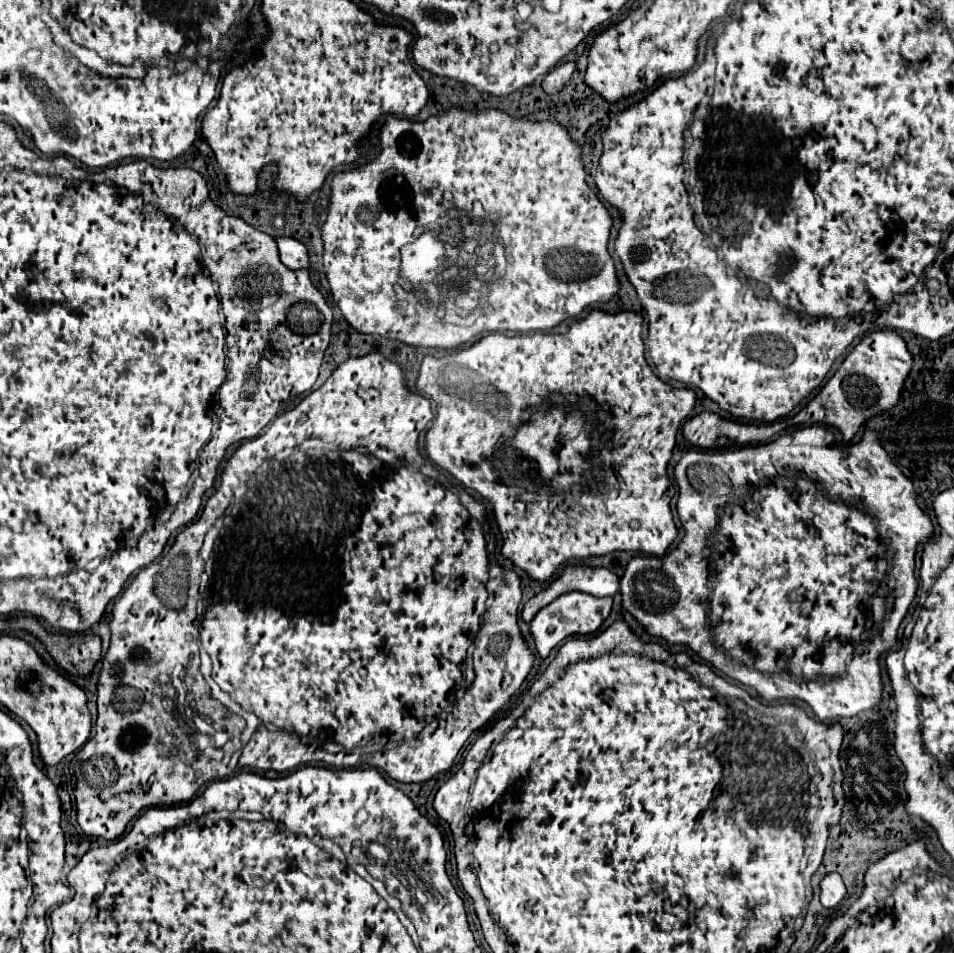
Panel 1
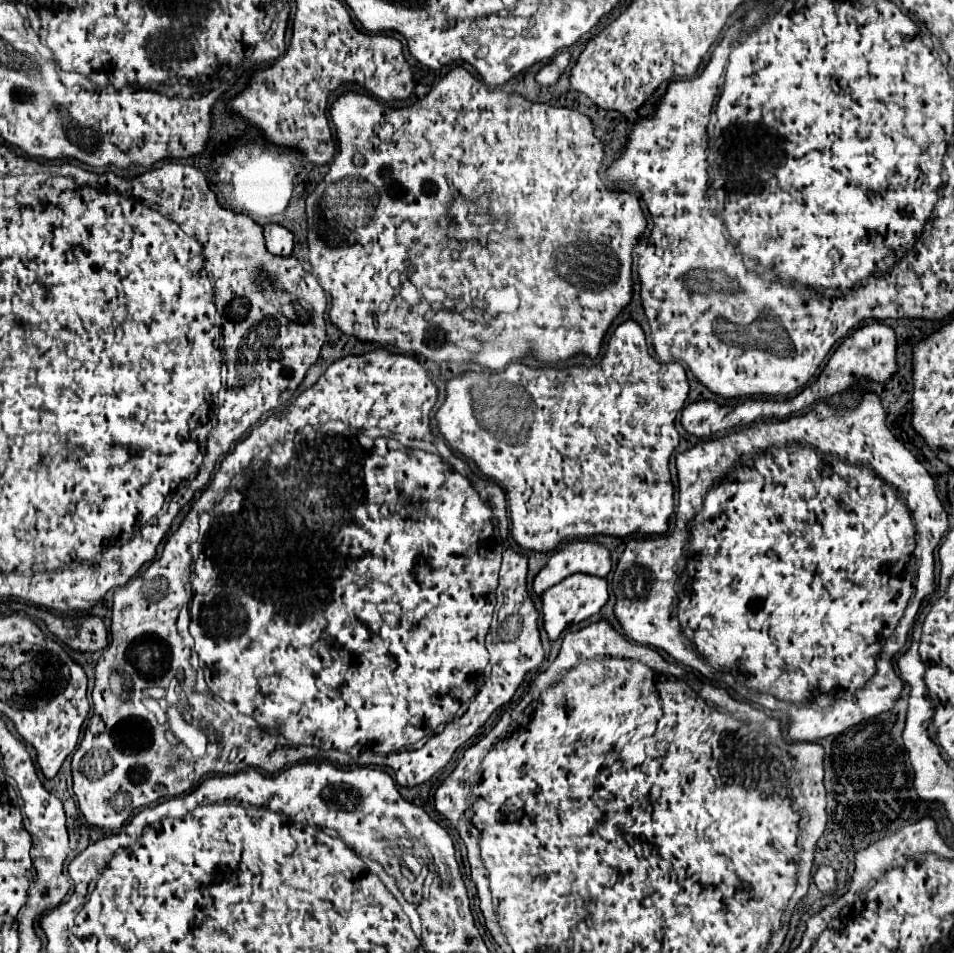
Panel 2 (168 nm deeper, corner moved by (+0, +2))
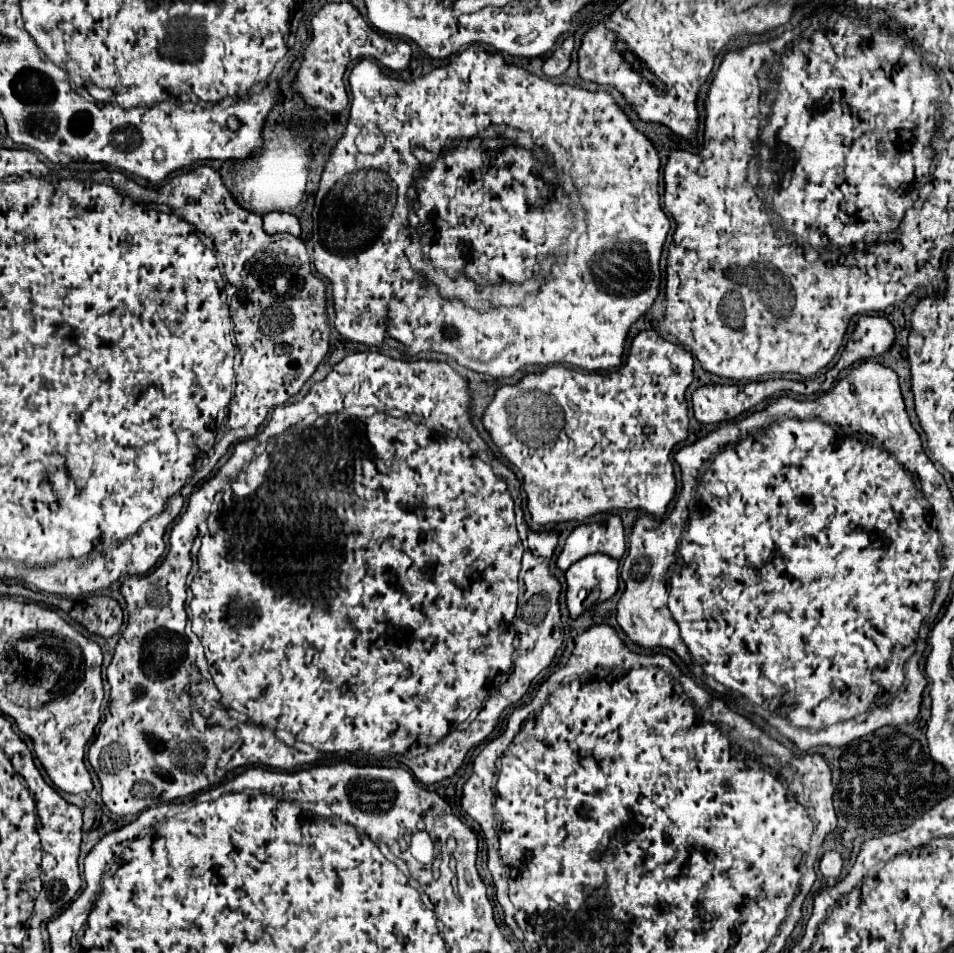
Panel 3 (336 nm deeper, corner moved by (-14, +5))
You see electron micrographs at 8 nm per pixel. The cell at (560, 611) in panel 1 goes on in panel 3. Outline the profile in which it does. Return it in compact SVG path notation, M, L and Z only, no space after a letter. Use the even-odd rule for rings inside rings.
M588 554L568 568L566 582L568 610L570 616L576 618L584 612L586 598L592 590L598 590L594 602L604 602L618 590L618 560L606 554Z

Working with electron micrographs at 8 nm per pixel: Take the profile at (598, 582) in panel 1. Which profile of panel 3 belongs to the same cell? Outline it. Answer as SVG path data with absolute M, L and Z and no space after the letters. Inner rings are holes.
M610 514L602 522L586 522L572 530L558 556L558 568L568 570L570 564L594 552L602 552L620 560L624 550L626 540L622 520L618 514Z

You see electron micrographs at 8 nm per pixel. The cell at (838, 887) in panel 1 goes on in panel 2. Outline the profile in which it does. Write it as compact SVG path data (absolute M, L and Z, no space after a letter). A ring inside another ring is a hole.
M818 867L814 873L814 883L822 893L828 893L836 887L836 871L832 867Z

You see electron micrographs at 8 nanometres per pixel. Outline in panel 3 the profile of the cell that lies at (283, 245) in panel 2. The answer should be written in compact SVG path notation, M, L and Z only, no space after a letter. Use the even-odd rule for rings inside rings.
M268 212L262 218L264 218L264 230L268 234L288 232L288 234L300 236L300 222L292 214L286 214L286 212Z

